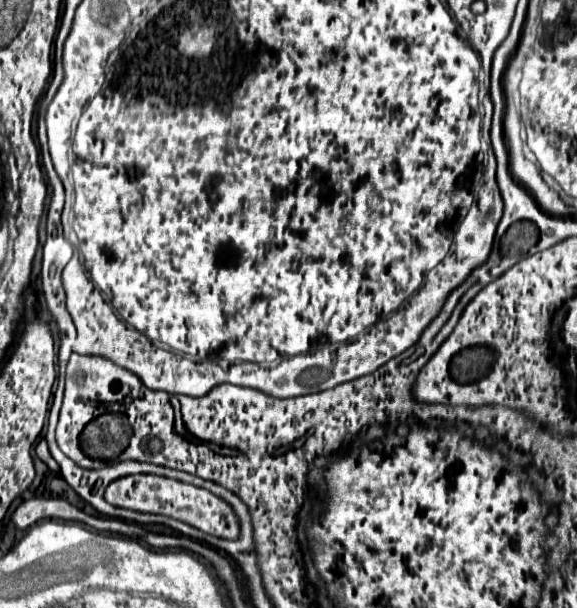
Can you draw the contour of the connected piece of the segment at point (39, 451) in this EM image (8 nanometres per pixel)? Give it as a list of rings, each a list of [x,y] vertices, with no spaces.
[[[41,439],[39,443],[37,443],[37,447],[35,447],[35,455],[51,469],[51,471],[59,471],[59,465],[55,463],[55,459],[49,455],[49,449],[47,449],[47,443],[45,443],[45,439]]]

